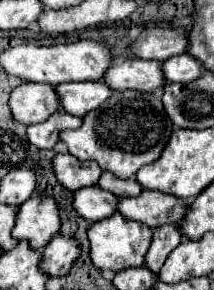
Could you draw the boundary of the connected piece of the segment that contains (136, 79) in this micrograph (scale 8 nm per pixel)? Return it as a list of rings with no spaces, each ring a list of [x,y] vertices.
[[[127,59],[121,65],[113,65],[107,69],[103,81],[115,89],[135,89],[135,91],[155,91],[165,85],[165,77],[161,71],[161,61],[147,61],[147,59]]]

